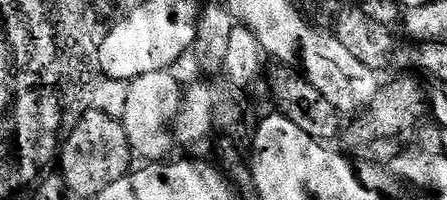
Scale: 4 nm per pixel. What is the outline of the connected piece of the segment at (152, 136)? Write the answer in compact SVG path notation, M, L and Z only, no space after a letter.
M169 70L164 76L143 74L134 78L128 85L124 116L121 121L127 134L127 142L140 159L142 156L142 161L165 162L174 155L172 152L175 136L171 129L181 110L183 95L183 84L180 84L174 76Z

